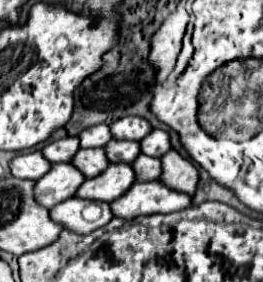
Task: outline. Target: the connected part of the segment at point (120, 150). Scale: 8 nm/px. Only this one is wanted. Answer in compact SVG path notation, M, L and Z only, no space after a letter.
M110 140L106 144L106 156L110 162L132 164L138 154L140 154L140 142L134 140Z

